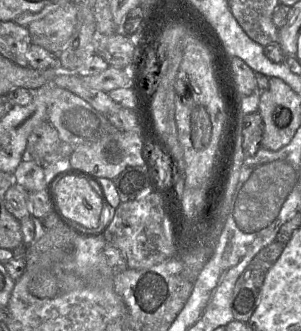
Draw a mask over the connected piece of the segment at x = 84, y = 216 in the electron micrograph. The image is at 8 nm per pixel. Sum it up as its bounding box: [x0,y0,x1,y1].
[54,175,103,231]

